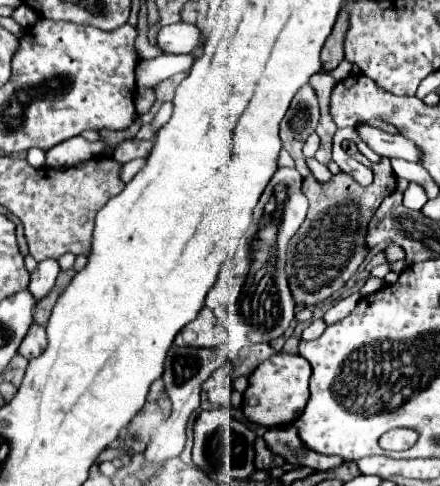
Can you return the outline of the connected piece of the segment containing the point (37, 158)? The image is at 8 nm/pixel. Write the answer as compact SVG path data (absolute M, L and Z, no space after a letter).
M31 148L27 152L27 162L33 166L33 168L43 168L45 166L45 152L39 150L39 148Z

